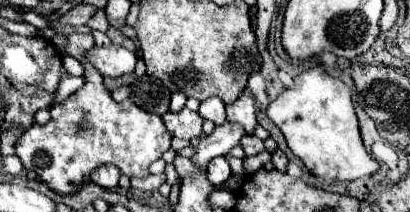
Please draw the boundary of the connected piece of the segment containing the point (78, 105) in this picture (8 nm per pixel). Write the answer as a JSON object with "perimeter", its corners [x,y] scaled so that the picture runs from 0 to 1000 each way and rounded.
{"perimeter":[[[210,255],[200,311],[210,358],[205,406],[156,481],[127,500],[112,585],[78,585],[39,670],[39,736],[59,792],[83,802],[141,915],[185,906],[220,840],[224,802],[249,774],[278,774],[312,840],[351,840],[366,774],[415,698],[420,660],[385,538],[351,528],[322,472],[278,481]]]}

